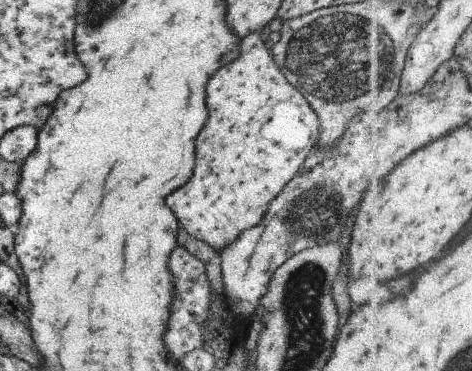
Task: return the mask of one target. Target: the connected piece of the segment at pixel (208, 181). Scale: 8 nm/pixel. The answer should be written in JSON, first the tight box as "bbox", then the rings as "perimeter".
{"bbox":[165,31,319,254],"perimeter":[[[258,31],[249,33],[239,41],[239,55],[221,67],[207,83],[205,107],[209,111],[207,123],[195,139],[195,167],[191,179],[171,195],[165,205],[173,211],[179,225],[193,239],[207,243],[217,254],[235,241],[241,231],[261,221],[268,204],[297,174],[305,157],[317,142],[319,123],[301,93],[286,82],[273,61],[269,45],[264,44]]]}

